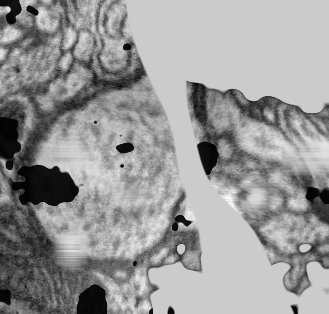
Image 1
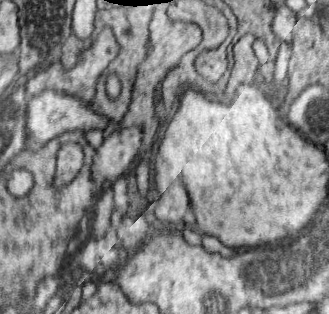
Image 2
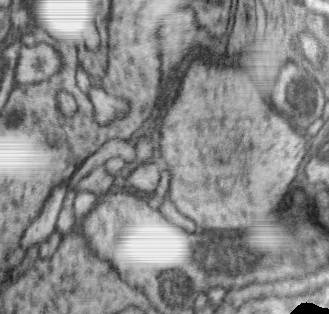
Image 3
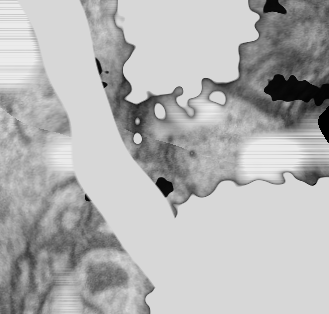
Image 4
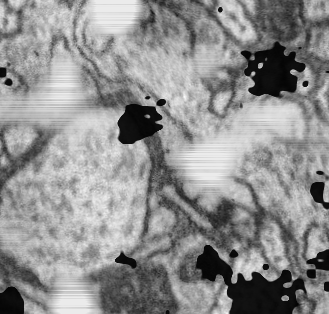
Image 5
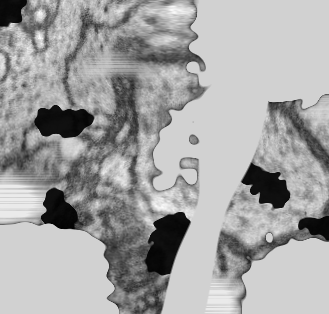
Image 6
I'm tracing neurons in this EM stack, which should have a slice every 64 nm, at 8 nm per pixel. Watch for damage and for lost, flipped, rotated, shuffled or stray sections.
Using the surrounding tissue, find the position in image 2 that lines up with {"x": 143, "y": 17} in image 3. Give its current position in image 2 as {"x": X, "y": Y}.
{"x": 162, "y": 63}

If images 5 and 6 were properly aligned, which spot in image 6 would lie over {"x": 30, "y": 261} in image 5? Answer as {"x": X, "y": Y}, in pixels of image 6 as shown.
{"x": 290, "y": 216}

